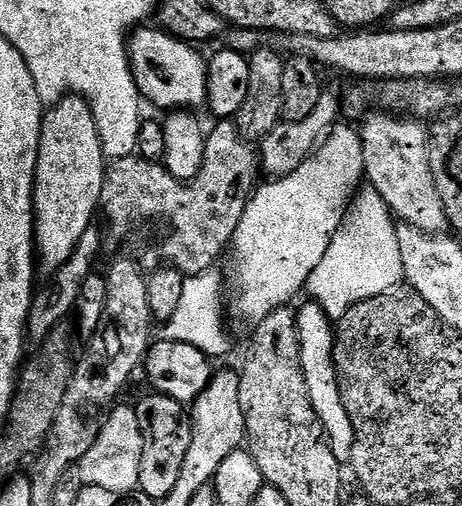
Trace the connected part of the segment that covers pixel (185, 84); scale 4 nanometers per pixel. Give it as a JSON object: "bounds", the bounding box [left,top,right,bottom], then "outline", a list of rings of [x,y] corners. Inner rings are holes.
{"bounds":[127,27,206,108],"outline":[[[149,27],[135,28],[127,42],[129,65],[137,92],[144,101],[150,101],[159,108],[202,107],[206,98],[206,57],[201,56],[200,51],[188,41],[175,39],[164,29]]]}

